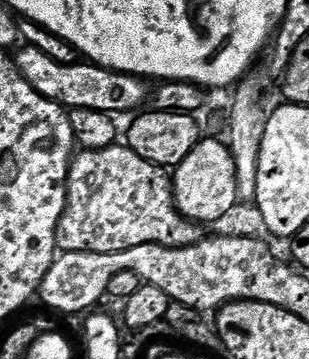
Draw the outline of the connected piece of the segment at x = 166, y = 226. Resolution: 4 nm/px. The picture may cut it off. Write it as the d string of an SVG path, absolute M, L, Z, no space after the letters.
M113 144L101 150L83 150L73 157L72 166L68 169L68 202L64 210L59 228L56 230L57 249L62 252L94 252L95 254L109 254L110 252L126 252L126 248L138 248L138 244L162 244L170 248L189 246L199 242L202 237L201 227L191 222L176 209L176 195L172 192L172 178L169 171L163 166L150 164L150 160L142 160L138 152L131 150L126 144Z

